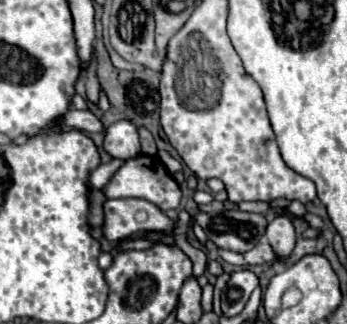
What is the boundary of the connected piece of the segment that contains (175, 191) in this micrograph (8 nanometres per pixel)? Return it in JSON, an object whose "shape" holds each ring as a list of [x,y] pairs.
{"shape":[[[138,155],[132,159],[126,159],[124,165],[110,177],[108,185],[102,189],[102,193],[108,199],[120,199],[120,197],[138,197],[154,203],[162,211],[176,209],[180,203],[180,185],[176,183],[174,177],[170,177],[168,169],[158,157],[148,157],[148,155]]]}

